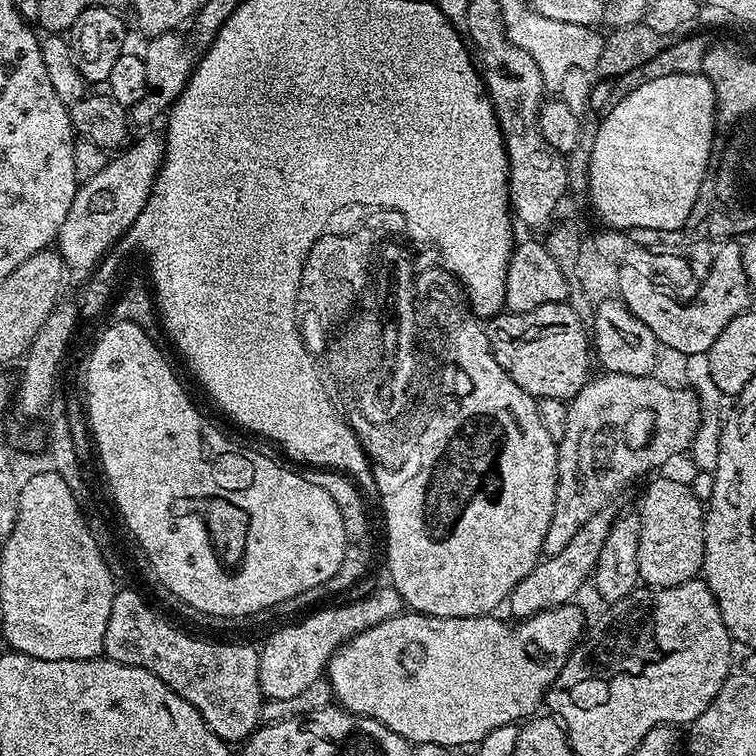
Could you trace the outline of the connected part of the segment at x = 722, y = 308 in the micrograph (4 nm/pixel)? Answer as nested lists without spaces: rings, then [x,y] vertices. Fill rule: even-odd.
[[[738,243],[720,244],[718,250],[720,260],[716,260],[716,272],[712,272],[712,280],[704,284],[704,292],[700,292],[700,300],[692,304],[692,308],[676,308],[676,304],[668,304],[664,296],[656,296],[644,280],[636,280],[636,272],[620,272],[618,274],[618,296],[631,312],[655,334],[657,341],[665,349],[673,348],[681,357],[690,354],[708,352],[714,346],[714,338],[730,326],[730,322],[738,314],[749,311],[748,304],[754,296],[754,290],[748,285],[748,275],[744,265],[744,249]]]

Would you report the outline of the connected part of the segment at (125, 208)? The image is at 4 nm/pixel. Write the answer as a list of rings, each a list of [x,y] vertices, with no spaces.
[[[152,132],[149,136],[144,136],[141,140],[133,139],[131,143],[127,145],[123,150],[117,151],[115,155],[109,159],[106,166],[102,166],[102,170],[98,170],[98,174],[94,174],[94,178],[83,181],[77,187],[76,193],[74,194],[74,202],[70,202],[70,214],[66,214],[66,222],[62,222],[60,227],[60,234],[58,237],[58,251],[60,256],[64,259],[67,271],[72,272],[79,278],[84,278],[89,275],[95,269],[96,265],[104,259],[105,256],[109,255],[113,251],[112,247],[118,244],[118,241],[123,237],[124,233],[128,231],[128,227],[134,222],[134,218],[138,218],[138,214],[142,214],[142,206],[146,206],[146,198],[150,198],[150,190],[154,186],[157,174],[160,173],[160,163],[164,160],[164,136],[161,133]]]

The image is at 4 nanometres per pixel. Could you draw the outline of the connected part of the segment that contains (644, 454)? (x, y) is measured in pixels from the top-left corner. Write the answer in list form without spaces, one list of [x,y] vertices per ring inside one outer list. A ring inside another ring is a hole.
[[[600,374],[600,377],[589,379],[588,383],[582,386],[582,390],[568,404],[568,417],[566,418],[566,434],[558,441],[558,451],[556,453],[556,461],[558,462],[558,474],[556,475],[556,501],[554,502],[554,518],[550,518],[550,530],[546,530],[546,542],[542,542],[542,553],[544,556],[553,556],[559,554],[562,550],[566,550],[566,545],[570,542],[570,538],[574,538],[574,534],[578,534],[578,530],[584,523],[590,522],[590,518],[594,518],[594,514],[601,512],[603,508],[609,507],[613,503],[612,496],[616,496],[623,490],[624,486],[636,480],[639,476],[644,476],[647,472],[652,472],[655,468],[660,468],[667,462],[671,456],[676,456],[679,452],[687,453],[692,446],[692,439],[700,425],[700,399],[696,397],[695,392],[687,386],[679,386],[680,388],[671,388],[668,384],[656,380],[652,376],[627,376],[626,374]]]

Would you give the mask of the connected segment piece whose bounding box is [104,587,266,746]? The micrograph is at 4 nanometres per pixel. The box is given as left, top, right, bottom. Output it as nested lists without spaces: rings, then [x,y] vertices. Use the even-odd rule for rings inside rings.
[[[121,587],[114,598],[114,606],[110,606],[104,656],[126,666],[145,668],[162,678],[162,682],[166,682],[174,694],[186,698],[186,702],[202,714],[206,726],[229,745],[236,746],[247,740],[262,723],[261,712],[266,698],[260,692],[258,682],[259,651],[248,644],[215,644],[212,640],[199,640],[175,628],[138,593],[128,588]]]

